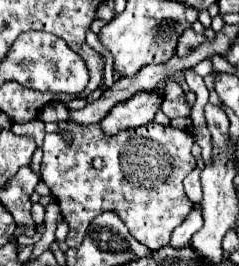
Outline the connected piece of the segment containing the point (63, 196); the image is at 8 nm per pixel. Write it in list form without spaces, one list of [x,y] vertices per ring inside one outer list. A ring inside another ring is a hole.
[[[63,122],[61,130],[71,136],[71,144],[63,140],[61,134],[45,134],[43,142],[43,162],[41,162],[41,180],[49,186],[53,198],[57,198],[61,216],[69,224],[67,246],[77,248],[83,242],[87,226],[95,216],[105,210],[115,210],[123,220],[127,230],[151,250],[159,250],[169,244],[171,232],[185,222],[193,210],[193,202],[183,190],[183,178],[195,168],[195,158],[191,156],[191,146],[195,142],[189,130],[175,130],[171,126],[161,126],[149,122],[139,128],[127,128],[115,136],[105,136],[99,124],[71,124]]]

